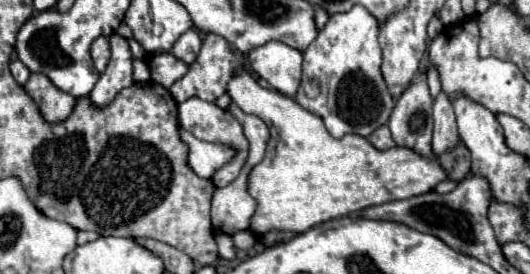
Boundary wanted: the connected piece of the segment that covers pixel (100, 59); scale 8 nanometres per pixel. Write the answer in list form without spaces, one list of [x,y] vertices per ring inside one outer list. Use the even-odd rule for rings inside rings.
[[[100,36],[92,44],[92,60],[98,72],[104,72],[110,60],[110,40],[109,37]]]

